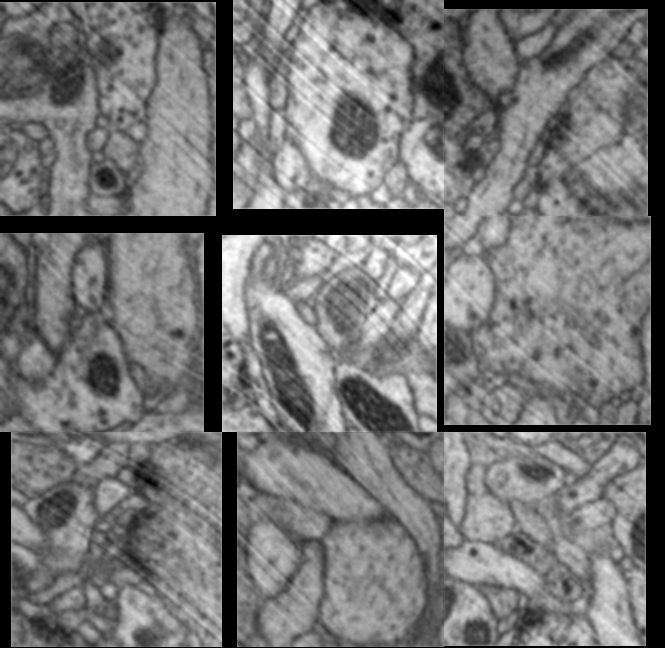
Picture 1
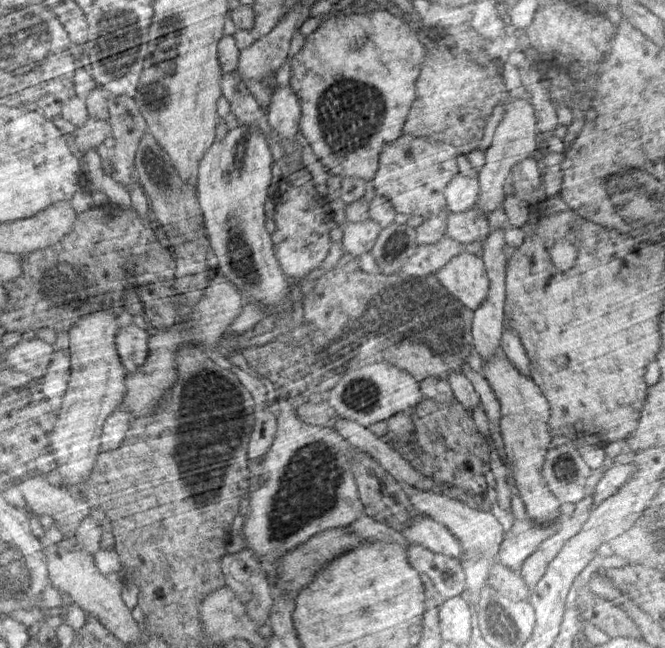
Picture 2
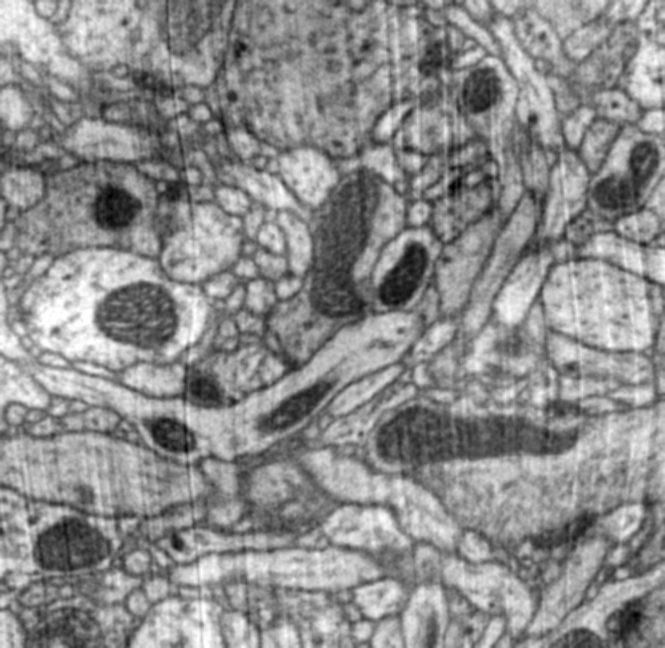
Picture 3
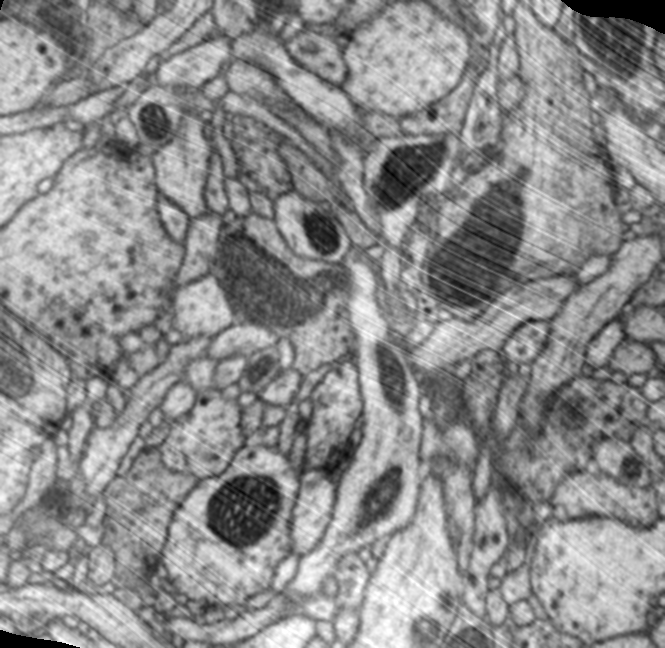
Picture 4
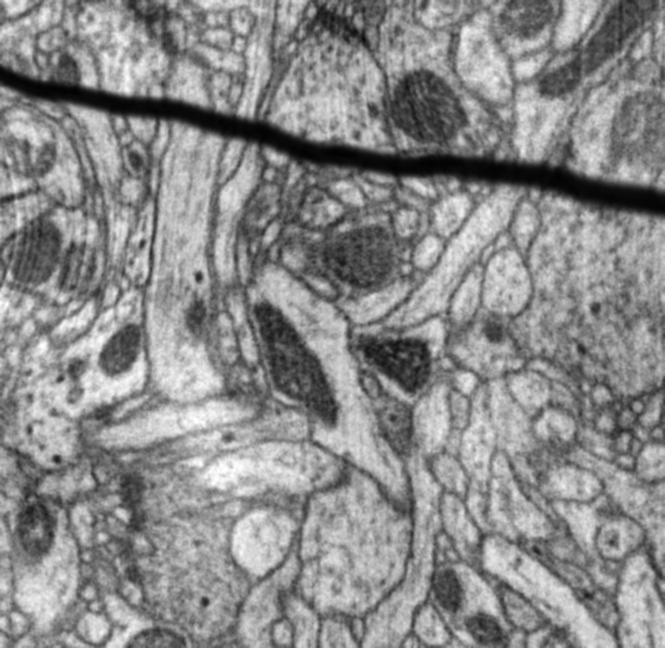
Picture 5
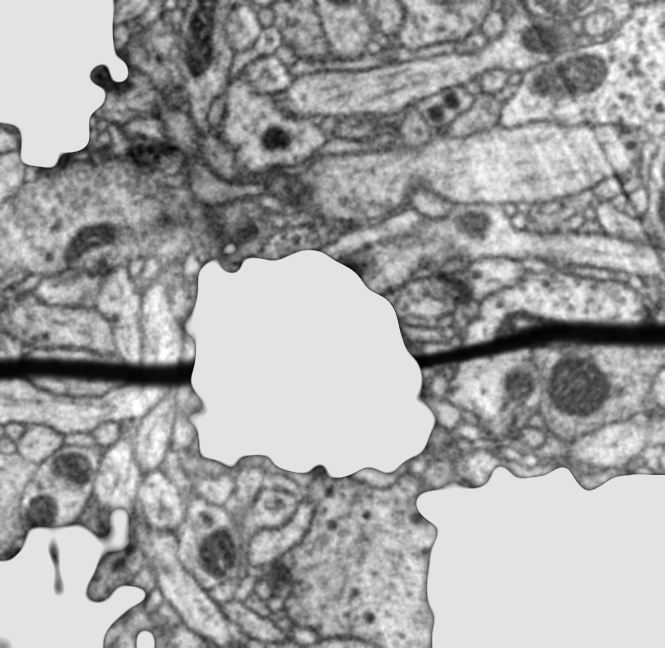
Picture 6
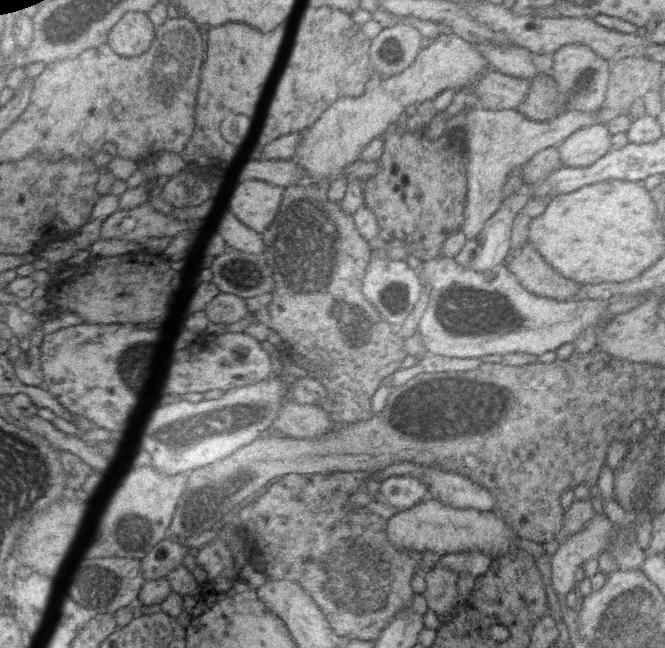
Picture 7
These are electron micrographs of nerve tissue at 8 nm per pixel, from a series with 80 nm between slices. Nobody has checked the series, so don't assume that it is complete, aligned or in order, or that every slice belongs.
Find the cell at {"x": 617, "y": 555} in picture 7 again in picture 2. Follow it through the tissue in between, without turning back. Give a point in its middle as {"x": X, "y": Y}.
{"x": 41, "y": 498}

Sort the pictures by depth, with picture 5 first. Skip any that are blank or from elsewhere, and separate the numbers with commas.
5, 1, 6, 3, 4, 2, 7

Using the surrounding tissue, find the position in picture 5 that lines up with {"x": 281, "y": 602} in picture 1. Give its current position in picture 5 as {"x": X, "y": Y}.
{"x": 266, "y": 591}

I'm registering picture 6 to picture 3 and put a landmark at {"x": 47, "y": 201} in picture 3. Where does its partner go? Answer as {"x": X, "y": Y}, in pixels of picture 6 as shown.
{"x": 642, "y": 384}

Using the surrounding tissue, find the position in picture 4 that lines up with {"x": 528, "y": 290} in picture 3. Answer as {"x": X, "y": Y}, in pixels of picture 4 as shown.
{"x": 361, "y": 125}

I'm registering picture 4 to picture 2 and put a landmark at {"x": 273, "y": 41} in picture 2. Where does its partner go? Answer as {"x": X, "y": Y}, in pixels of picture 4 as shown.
{"x": 286, "y": 606}

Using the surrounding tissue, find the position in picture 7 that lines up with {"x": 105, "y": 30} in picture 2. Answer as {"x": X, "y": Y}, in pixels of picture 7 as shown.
{"x": 93, "y": 601}

